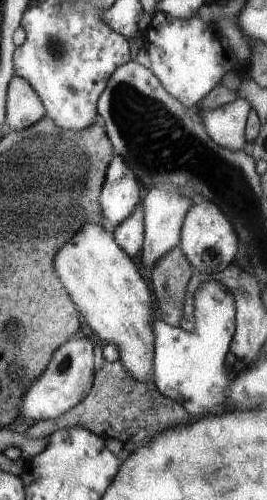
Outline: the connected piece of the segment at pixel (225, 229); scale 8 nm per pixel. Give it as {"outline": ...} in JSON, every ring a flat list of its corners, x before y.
{"outline":[[198,197,183,222,182,237,179,244,195,270,210,274,227,269,236,261,240,251,240,243,239,235,231,223,231,219,214,202,200,201,200,197]]}

